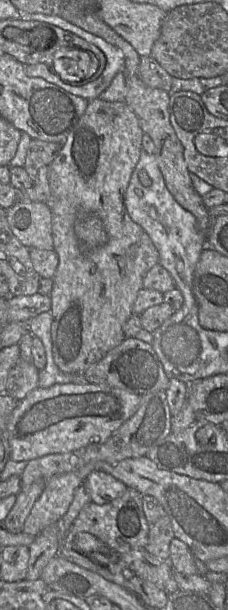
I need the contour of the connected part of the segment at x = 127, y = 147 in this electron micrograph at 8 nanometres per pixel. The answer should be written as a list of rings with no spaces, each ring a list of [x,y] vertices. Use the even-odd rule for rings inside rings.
[[[92,99],[58,156],[48,165],[53,250],[59,257],[50,294],[52,353],[55,364],[64,373],[83,374],[124,341],[123,326],[133,314],[133,304],[143,288],[143,279],[153,266],[159,264],[157,249],[143,228],[130,218],[124,203],[125,192],[140,157],[143,134],[137,116],[125,101]],[[82,212],[97,215],[108,235],[104,245],[85,252],[74,232],[74,224]]]

